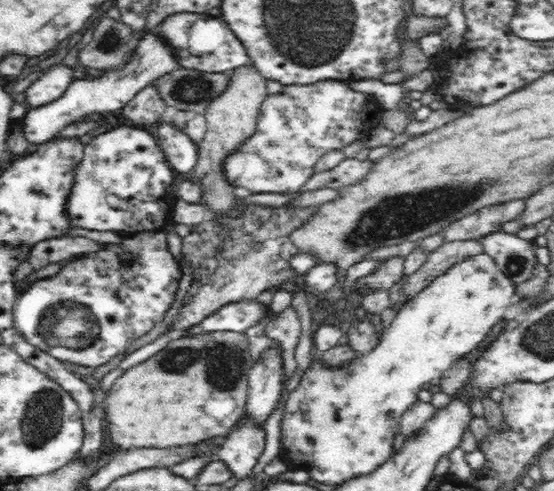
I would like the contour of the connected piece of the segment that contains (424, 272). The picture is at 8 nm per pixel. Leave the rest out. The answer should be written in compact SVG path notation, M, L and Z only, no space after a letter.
M478 240L452 241L438 247L433 253L427 255L426 261L419 269L402 279L401 292L407 300L423 291L437 276L443 275L455 263L472 255L481 255L483 246Z

